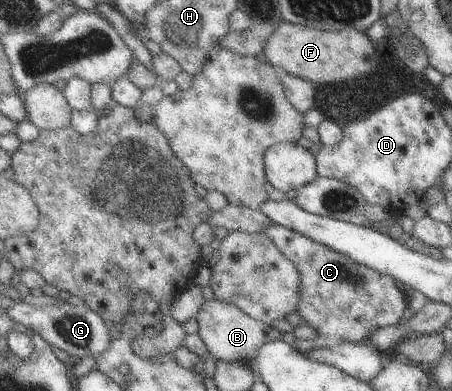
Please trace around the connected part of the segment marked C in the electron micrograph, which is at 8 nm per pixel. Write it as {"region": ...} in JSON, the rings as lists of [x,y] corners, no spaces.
{"region":[[[273,223],[264,233],[295,265],[297,272],[301,276],[298,284],[299,302],[295,312],[302,317],[307,325],[316,330],[316,338],[308,340],[296,339],[293,345],[299,352],[309,354],[312,350],[331,348],[342,342],[354,342],[357,344],[367,342],[370,333],[376,328],[397,324],[402,320],[404,311],[420,301],[412,291],[400,286],[392,276],[370,269],[364,264],[354,261],[349,255],[337,252],[331,247],[300,235],[297,231]]]}

